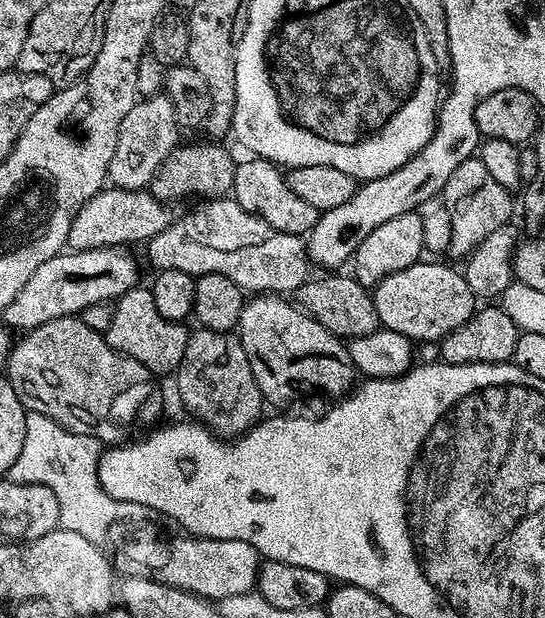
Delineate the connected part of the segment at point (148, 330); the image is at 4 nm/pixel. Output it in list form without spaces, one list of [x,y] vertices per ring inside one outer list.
[[[146,285],[133,287],[119,297],[113,306],[112,323],[104,333],[108,346],[119,351],[121,355],[140,361],[149,371],[153,371],[155,376],[162,377],[169,371],[170,374],[177,372],[191,336],[191,332],[186,331],[187,324],[173,323],[160,317],[150,287]]]

